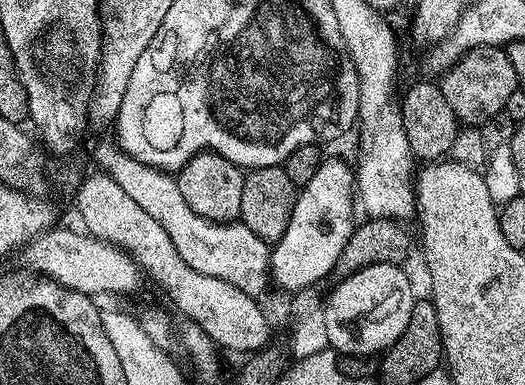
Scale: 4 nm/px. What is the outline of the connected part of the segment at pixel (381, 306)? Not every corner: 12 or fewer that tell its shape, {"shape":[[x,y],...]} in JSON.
{"shape":[[396,264],[339,279],[324,301],[330,347],[385,353],[416,299]]}

